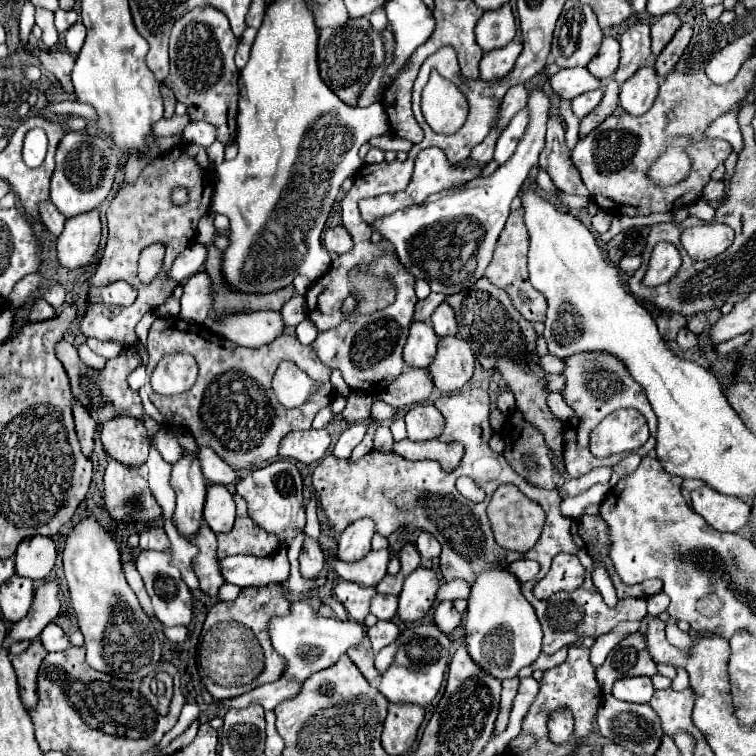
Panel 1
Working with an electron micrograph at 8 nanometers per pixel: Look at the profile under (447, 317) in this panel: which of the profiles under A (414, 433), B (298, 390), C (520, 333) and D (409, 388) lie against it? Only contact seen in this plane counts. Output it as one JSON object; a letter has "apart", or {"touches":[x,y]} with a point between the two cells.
{"A":"apart","B":"apart","C":{"touches":[454,315]},"D":"apart"}

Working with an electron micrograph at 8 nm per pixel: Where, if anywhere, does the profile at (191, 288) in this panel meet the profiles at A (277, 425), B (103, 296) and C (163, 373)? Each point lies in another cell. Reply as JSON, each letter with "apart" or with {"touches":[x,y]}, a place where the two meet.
{"A":{"touches":[189,321]},"B":"apart","C":"apart"}

